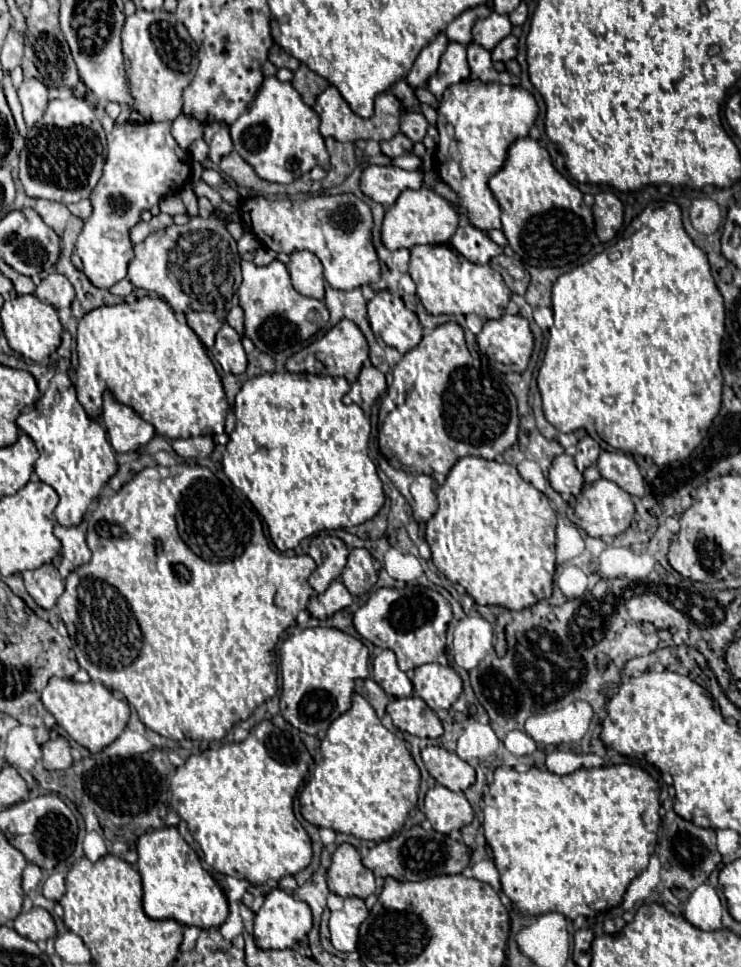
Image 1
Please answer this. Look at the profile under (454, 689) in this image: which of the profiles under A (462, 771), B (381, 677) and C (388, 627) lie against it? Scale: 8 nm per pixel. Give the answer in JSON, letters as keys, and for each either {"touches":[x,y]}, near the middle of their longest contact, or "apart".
{"A":"apart","B":{"touches":[412,683]},"C":{"touches":[424,664]}}

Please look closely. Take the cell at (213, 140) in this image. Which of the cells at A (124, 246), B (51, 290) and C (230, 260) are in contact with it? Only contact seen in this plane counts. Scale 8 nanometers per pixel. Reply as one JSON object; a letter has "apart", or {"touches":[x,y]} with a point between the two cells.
{"A":"apart","B":"apart","C":"apart"}

